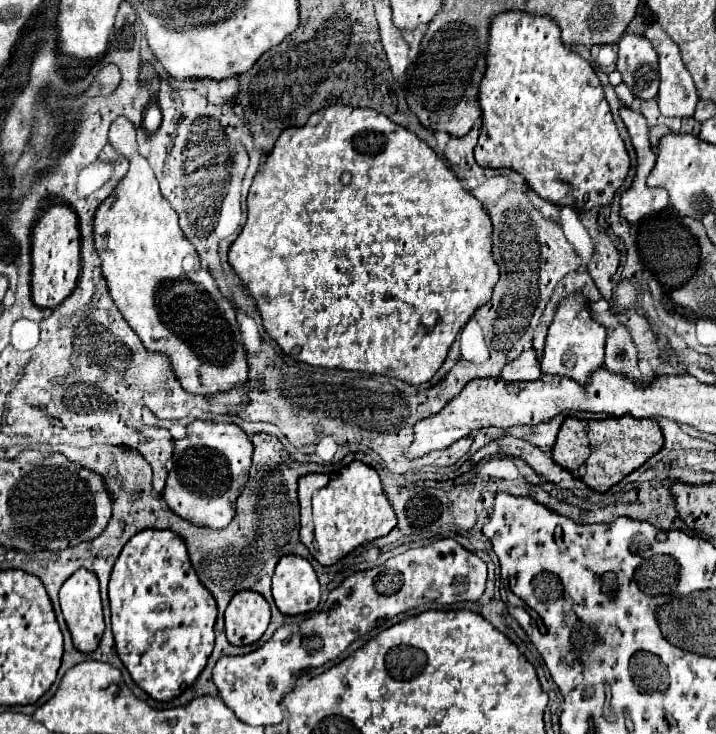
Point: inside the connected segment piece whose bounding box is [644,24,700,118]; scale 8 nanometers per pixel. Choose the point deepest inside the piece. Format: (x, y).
(678, 96)

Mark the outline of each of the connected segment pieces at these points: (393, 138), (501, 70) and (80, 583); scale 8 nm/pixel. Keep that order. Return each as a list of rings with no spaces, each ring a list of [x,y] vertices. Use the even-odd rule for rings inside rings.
[[[328,106],[324,110],[318,110],[314,112],[308,122],[302,126],[302,128],[290,128],[290,130],[284,130],[282,136],[276,140],[274,144],[274,150],[270,152],[270,156],[266,158],[264,162],[264,168],[256,174],[254,182],[252,182],[252,188],[248,192],[248,220],[240,232],[240,236],[232,242],[230,246],[230,252],[228,252],[228,262],[230,266],[236,270],[236,274],[242,278],[242,282],[248,286],[250,294],[254,296],[254,300],[258,302],[258,310],[260,310],[260,316],[262,316],[262,324],[264,324],[264,330],[278,342],[278,346],[290,354],[294,360],[298,362],[306,362],[306,364],[312,364],[312,366],[322,366],[322,368],[342,368],[342,370],[356,370],[356,372],[366,372],[366,374],[384,374],[384,376],[390,376],[390,378],[398,378],[402,382],[408,382],[408,384],[422,384],[422,382],[428,382],[436,370],[442,366],[442,362],[446,360],[446,354],[452,346],[452,342],[456,340],[456,336],[460,334],[460,330],[464,328],[464,324],[470,320],[470,316],[484,304],[488,304],[488,300],[492,298],[492,290],[500,278],[500,268],[494,260],[494,254],[492,254],[492,222],[490,222],[490,216],[488,212],[482,208],[482,204],[470,194],[466,192],[458,178],[454,176],[454,172],[446,166],[446,162],[426,144],[422,142],[414,132],[410,132],[408,128],[404,126],[398,126],[394,122],[390,122],[384,114],[372,110],[372,108],[352,108],[352,106]],[[344,172],[350,172],[352,174],[352,180],[350,184],[342,184],[340,182],[340,176]]]
[[[506,12],[494,18],[490,26],[488,68],[480,84],[478,102],[482,108],[482,128],[474,148],[478,166],[516,170],[540,198],[556,206],[590,210],[602,206],[602,200],[612,204],[616,190],[628,176],[630,156],[616,130],[594,68],[562,44],[560,28],[552,18],[524,12]]]
[[[76,570],[60,588],[60,606],[68,630],[72,634],[74,648],[82,654],[92,654],[98,648],[98,642],[104,632],[104,618],[102,618],[102,604],[100,604],[100,590],[98,580],[88,570]]]

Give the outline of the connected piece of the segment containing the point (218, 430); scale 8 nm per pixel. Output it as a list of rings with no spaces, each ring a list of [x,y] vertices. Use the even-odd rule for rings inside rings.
[[[196,420],[188,426],[186,436],[174,442],[172,470],[168,472],[166,488],[162,492],[164,502],[172,512],[194,524],[224,528],[234,518],[236,498],[248,482],[250,462],[252,442],[240,426]]]

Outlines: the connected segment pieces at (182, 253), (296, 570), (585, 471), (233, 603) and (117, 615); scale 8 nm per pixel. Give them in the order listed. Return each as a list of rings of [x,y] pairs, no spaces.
[[[142,156],[134,160],[134,166],[130,162],[128,174],[118,182],[112,194],[106,200],[102,200],[102,204],[96,208],[94,248],[102,258],[102,272],[108,282],[110,296],[118,306],[120,314],[140,336],[142,344],[150,352],[160,352],[170,358],[174,374],[184,390],[194,394],[214,394],[246,382],[246,348],[240,340],[234,310],[228,304],[228,300],[220,294],[210,272],[202,268],[196,248],[184,238],[178,226],[176,212],[162,196],[154,172]]]
[[[282,556],[272,576],[272,596],[278,610],[286,616],[316,610],[320,602],[320,582],[312,564],[302,556]]]
[[[632,416],[604,418],[604,420],[578,420],[564,418],[558,438],[552,446],[552,458],[556,464],[572,472],[572,476],[584,480],[586,486],[598,492],[606,492],[618,484],[624,476],[640,468],[648,458],[662,448],[662,432],[656,420],[636,420]]]
[[[236,592],[226,608],[226,636],[234,646],[262,638],[270,624],[270,606],[258,592]]]
[[[146,530],[132,536],[122,548],[108,584],[112,632],[116,650],[130,672],[136,686],[140,686],[156,702],[172,702],[186,692],[204,670],[212,648],[214,648],[214,622],[216,622],[216,600],[200,584],[184,548],[184,540],[168,530]]]

